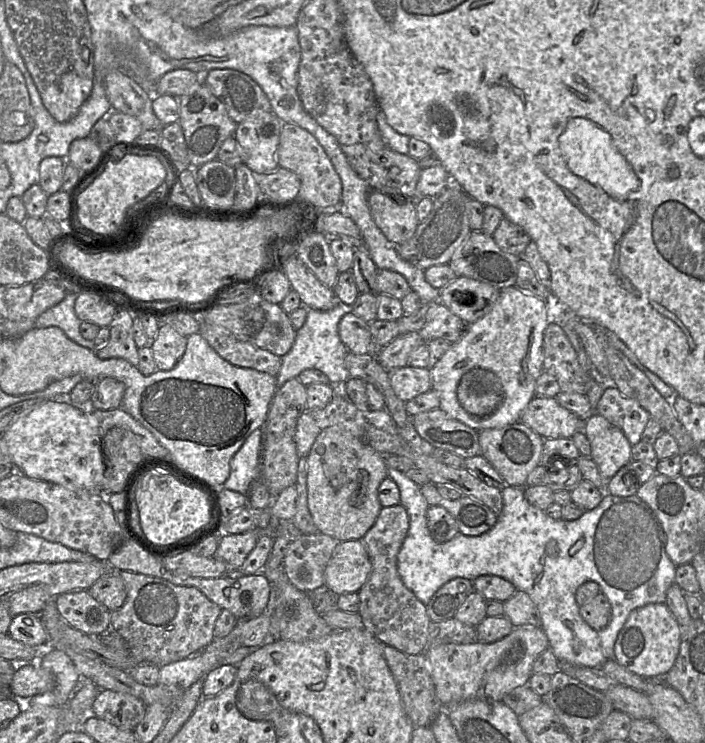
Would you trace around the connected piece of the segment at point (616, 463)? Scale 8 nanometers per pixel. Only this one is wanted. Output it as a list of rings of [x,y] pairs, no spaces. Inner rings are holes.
[[[597,412],[583,422],[582,429],[590,442],[590,457],[607,485],[632,460],[632,445],[620,428]]]

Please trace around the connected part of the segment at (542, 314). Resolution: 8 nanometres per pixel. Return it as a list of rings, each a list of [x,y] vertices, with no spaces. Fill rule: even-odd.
[[[517,286],[500,290],[492,309],[483,317],[468,324],[462,337],[430,366],[431,387],[440,396],[439,409],[477,431],[502,428],[520,421],[520,416],[535,397],[536,380],[543,371],[543,336],[552,319],[552,299],[543,300],[521,291]],[[474,369],[494,372],[500,379],[504,398],[491,414],[478,417],[468,413],[459,403],[457,387],[462,376]]]

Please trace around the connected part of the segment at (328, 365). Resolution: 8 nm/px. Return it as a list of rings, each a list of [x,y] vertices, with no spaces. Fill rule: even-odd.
[[[341,303],[330,310],[308,309],[306,321],[297,330],[292,348],[281,357],[281,367],[276,376],[277,388],[281,387],[287,380],[298,377],[306,369],[322,371],[329,378],[329,384],[347,381],[350,376],[346,368],[345,358],[349,350],[342,342],[338,332],[339,322],[346,312],[347,307]]]

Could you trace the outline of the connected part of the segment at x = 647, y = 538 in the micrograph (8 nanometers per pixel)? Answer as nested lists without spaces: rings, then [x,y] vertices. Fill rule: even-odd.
[[[388,468],[388,476],[397,484],[400,504],[409,516],[407,536],[397,556],[397,570],[404,585],[427,606],[436,591],[455,578],[473,581],[483,575],[495,575],[508,580],[517,590],[526,592],[537,605],[542,621],[541,628],[548,637],[549,648],[562,664],[594,668],[601,667],[607,659],[613,659],[618,634],[630,613],[647,604],[665,603],[667,590],[675,583],[677,566],[665,551],[661,525],[651,507],[636,494],[615,496],[604,493],[601,503],[586,511],[579,519],[556,520],[529,503],[524,492],[526,487],[505,486],[502,489],[502,512],[489,531],[480,536],[459,533],[450,541],[439,544],[429,533],[429,504],[421,493],[421,487],[397,469]],[[579,540],[584,540],[581,550],[575,556],[570,556],[570,548]],[[588,581],[595,581],[600,585],[602,593],[607,596],[612,606],[611,621],[599,632],[583,619],[576,601],[578,588]]]

